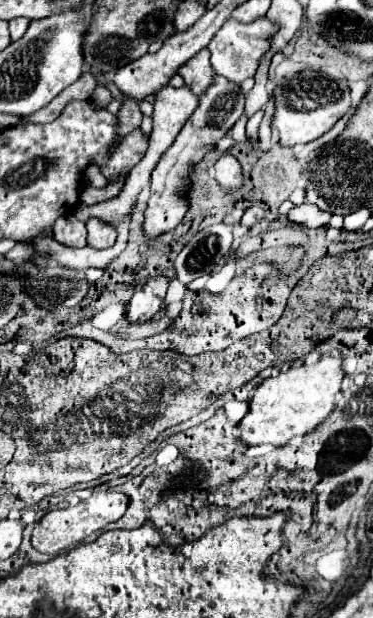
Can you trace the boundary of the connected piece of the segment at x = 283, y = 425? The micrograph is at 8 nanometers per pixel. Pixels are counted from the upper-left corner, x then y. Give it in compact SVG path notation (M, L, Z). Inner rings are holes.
M319 358L315 364L293 364L287 372L267 378L253 394L245 418L239 422L239 440L245 446L283 446L293 436L305 436L317 428L323 418L335 408L335 394L341 388L345 376L341 370L341 358Z

